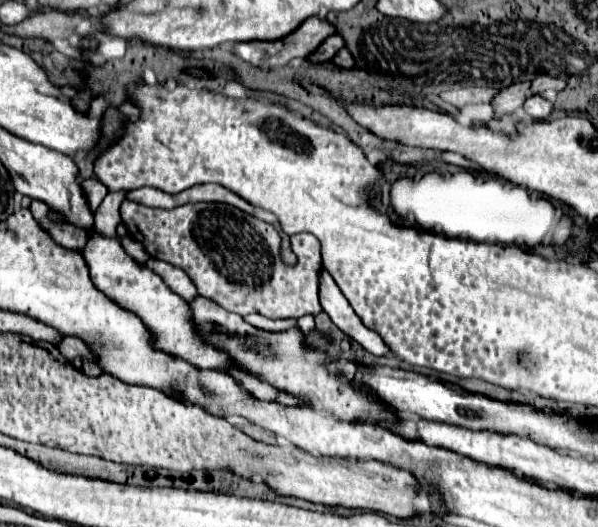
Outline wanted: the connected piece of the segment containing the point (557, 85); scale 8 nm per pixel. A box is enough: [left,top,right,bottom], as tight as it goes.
[531,77,565,93]

